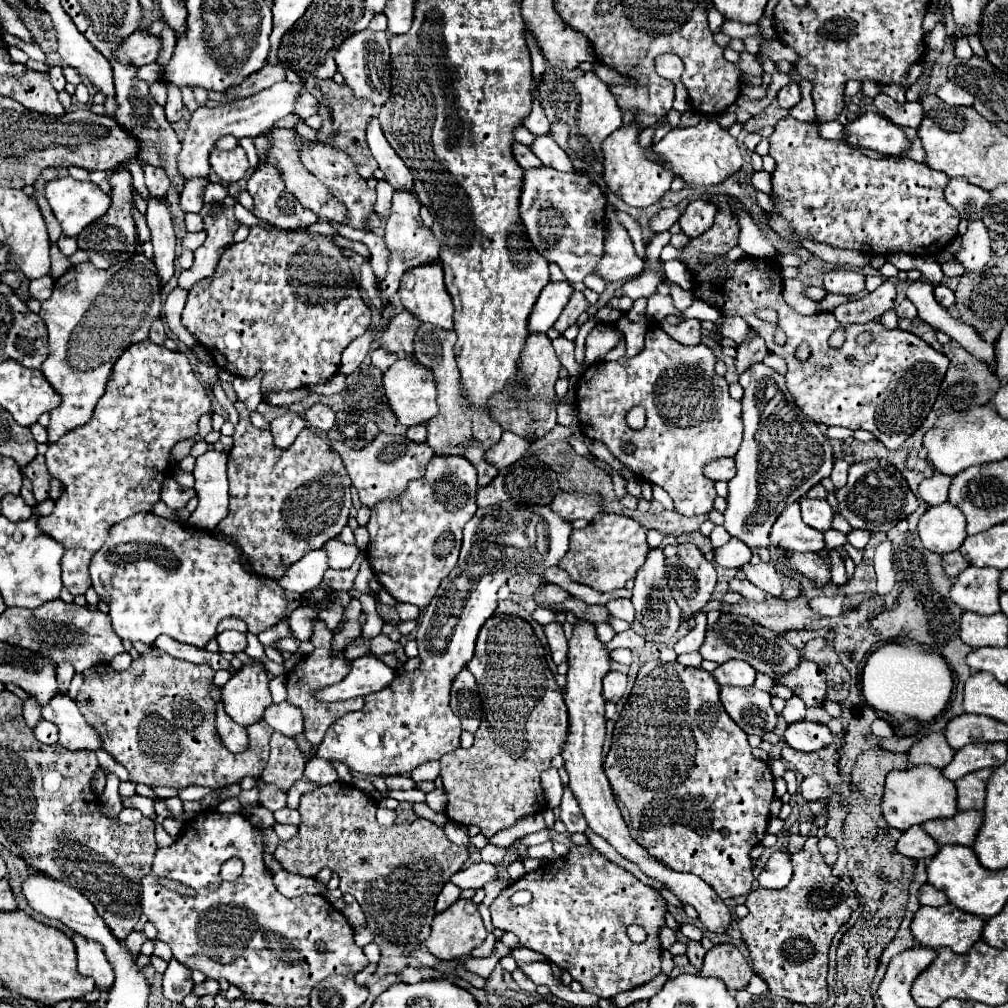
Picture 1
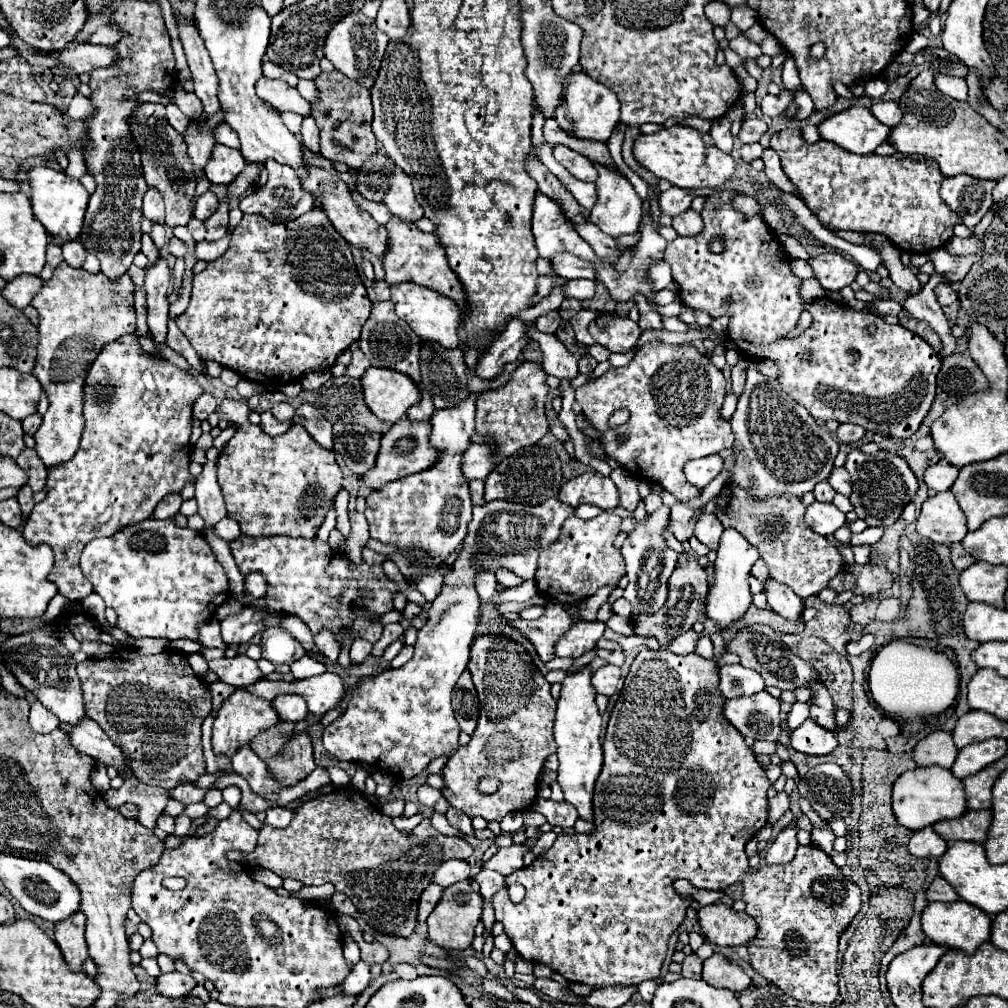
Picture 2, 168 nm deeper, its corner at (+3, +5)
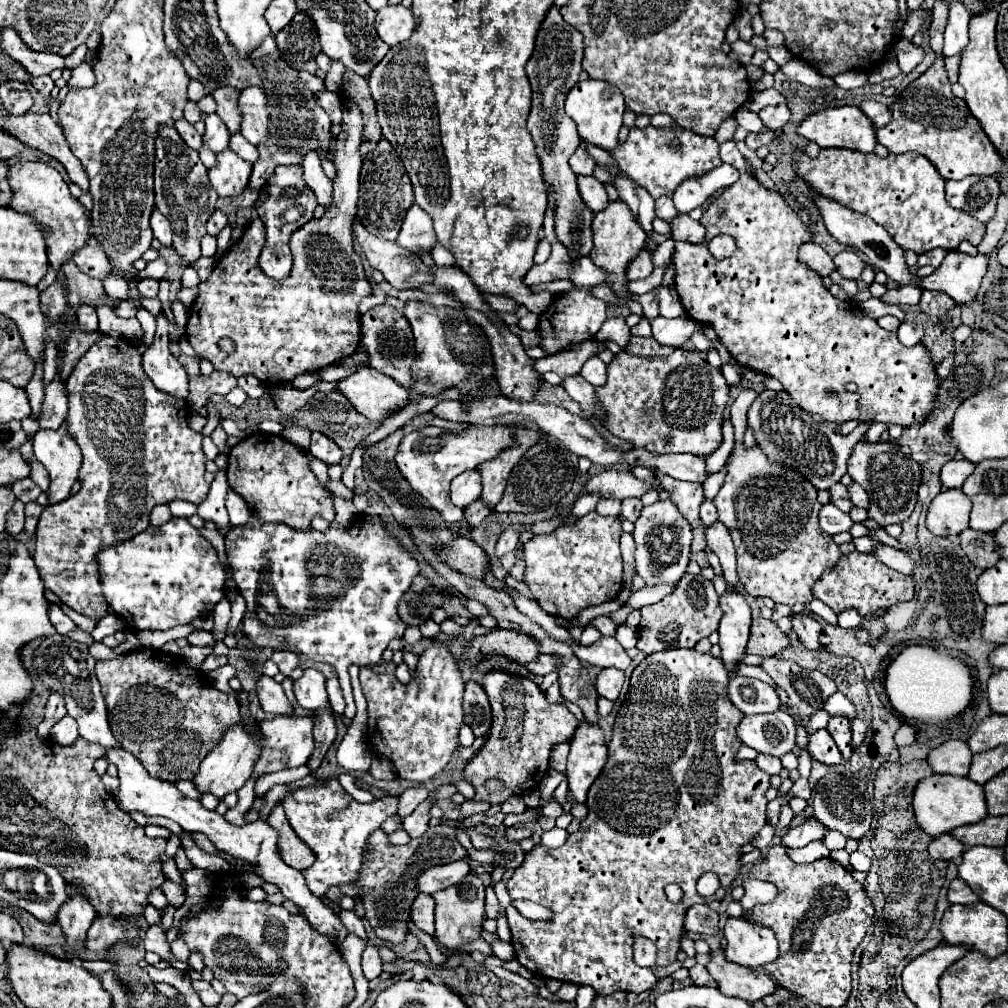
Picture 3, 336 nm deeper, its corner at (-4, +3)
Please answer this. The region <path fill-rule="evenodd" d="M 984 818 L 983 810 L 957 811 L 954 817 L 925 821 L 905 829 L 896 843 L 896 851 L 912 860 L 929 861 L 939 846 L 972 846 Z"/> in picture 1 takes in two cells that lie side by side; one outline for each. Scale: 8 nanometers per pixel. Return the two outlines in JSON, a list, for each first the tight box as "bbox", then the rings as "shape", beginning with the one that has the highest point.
[{"bbox":[920,810,984,846],"shape":[[[983,810],[957,811],[954,817],[925,821],[920,825],[938,846],[972,846],[984,818]]]},{"bbox":[896,825,938,861],"shape":[[[920,825],[905,829],[896,843],[896,851],[912,860],[929,861],[938,851],[938,844]]]}]

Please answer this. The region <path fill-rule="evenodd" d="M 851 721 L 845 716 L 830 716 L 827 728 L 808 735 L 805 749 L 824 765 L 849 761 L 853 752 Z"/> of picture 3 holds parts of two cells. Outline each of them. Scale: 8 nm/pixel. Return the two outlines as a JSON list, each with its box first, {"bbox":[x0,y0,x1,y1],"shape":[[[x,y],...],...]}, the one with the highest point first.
[{"bbox":[827,716,853,761],"shape":[[[830,716],[827,728],[836,742],[840,753],[842,754],[843,761],[849,761],[853,752],[853,742],[851,741],[851,721],[845,716]]]},{"bbox":[805,729,843,766],"shape":[[[821,729],[814,734],[809,734],[805,749],[810,752],[812,759],[818,760],[824,765],[832,766],[843,762],[840,749],[828,730]]]}]

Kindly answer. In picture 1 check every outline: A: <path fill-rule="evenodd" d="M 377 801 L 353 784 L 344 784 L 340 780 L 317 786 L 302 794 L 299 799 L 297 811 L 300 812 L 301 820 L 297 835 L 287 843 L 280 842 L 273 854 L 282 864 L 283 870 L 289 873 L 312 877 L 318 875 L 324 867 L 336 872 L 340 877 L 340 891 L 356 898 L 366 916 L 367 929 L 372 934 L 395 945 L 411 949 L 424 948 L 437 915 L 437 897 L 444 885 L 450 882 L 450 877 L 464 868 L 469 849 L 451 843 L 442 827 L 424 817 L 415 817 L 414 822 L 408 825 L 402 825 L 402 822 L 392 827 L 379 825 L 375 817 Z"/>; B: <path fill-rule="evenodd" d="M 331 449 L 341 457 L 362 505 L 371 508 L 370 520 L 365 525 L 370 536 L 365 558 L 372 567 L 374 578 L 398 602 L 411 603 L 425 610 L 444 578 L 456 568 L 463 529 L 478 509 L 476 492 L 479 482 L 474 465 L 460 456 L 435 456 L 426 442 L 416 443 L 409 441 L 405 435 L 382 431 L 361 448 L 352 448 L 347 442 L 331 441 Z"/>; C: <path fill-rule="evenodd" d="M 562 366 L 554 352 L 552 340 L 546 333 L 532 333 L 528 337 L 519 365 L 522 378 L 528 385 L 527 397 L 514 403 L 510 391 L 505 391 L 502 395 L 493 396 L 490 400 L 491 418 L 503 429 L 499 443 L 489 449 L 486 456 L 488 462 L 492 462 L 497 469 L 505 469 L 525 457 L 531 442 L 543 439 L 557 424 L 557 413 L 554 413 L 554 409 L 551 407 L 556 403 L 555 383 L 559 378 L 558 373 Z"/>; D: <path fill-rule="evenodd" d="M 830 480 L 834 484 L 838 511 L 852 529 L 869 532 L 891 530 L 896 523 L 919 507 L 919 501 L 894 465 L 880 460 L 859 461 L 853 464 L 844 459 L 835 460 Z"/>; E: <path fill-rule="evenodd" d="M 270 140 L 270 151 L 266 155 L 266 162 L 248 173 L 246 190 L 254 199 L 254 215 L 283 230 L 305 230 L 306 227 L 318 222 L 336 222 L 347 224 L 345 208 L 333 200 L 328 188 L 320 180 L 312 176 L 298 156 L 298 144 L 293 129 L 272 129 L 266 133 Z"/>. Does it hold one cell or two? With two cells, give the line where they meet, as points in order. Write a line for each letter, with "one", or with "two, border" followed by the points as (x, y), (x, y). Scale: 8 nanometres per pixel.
A: one
B: two, border (434, 455), (425, 466), (424, 473), (414, 479), (397, 499), (382, 500), (371, 508)
C: two, border (503, 431), (515, 432), (531, 441)
D: two, border (851, 464), (845, 483), (835, 489)
E: two, border (266, 162), (276, 169), (284, 187), (319, 219)

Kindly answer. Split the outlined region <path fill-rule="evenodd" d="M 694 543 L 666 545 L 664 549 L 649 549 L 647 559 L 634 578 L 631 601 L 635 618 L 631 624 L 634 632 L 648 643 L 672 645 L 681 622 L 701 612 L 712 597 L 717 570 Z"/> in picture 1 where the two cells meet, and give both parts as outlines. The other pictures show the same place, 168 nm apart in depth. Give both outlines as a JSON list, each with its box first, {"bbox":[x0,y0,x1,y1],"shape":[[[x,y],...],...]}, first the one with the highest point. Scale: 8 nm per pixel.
[{"bbox":[663,543,717,621],"shape":[[[694,543],[666,545],[663,549],[663,555],[666,562],[665,571],[668,585],[672,596],[675,596],[675,601],[681,609],[681,620],[684,621],[691,616],[695,616],[697,612],[701,612],[702,607],[709,602],[716,585],[717,570]]]},{"bbox":[631,548,681,645],"shape":[[[662,548],[649,549],[647,559],[634,578],[631,601],[635,609],[635,618],[631,624],[634,632],[644,637],[648,643],[672,645],[676,631],[681,625],[681,609],[672,596],[665,571],[665,558]]]}]

